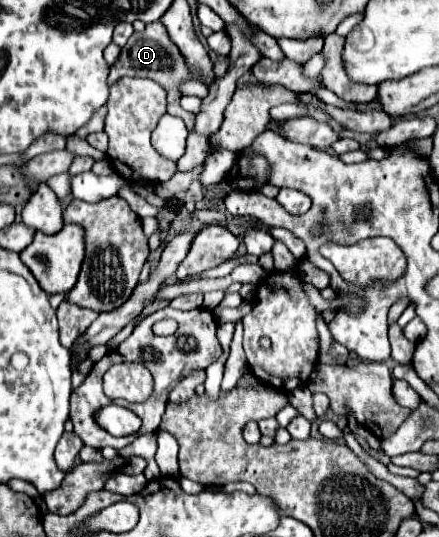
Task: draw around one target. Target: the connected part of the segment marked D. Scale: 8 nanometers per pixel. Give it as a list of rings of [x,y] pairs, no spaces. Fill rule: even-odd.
[[[161,22],[147,24],[143,32],[133,32],[131,38],[127,40],[127,44],[121,48],[121,54],[119,54],[117,62],[111,66],[109,84],[117,82],[123,76],[143,76],[143,78],[151,78],[151,80],[159,82],[167,90],[167,100],[169,100],[167,112],[173,114],[173,116],[177,116],[177,104],[179,104],[179,98],[181,98],[181,92],[177,90],[177,86],[179,86],[179,82],[191,78],[189,68],[183,62],[183,56],[179,54],[177,46],[169,40],[167,30]]]

